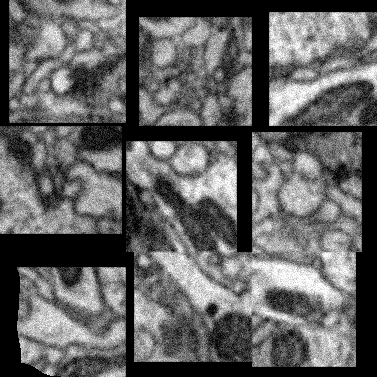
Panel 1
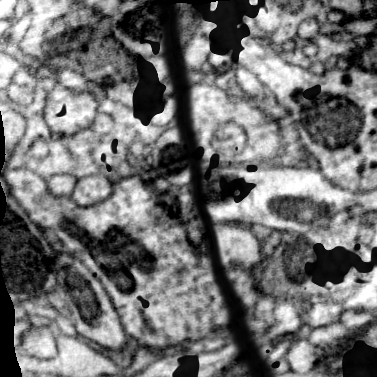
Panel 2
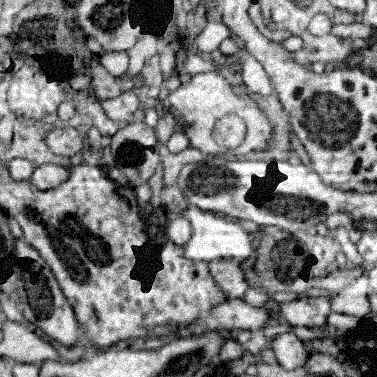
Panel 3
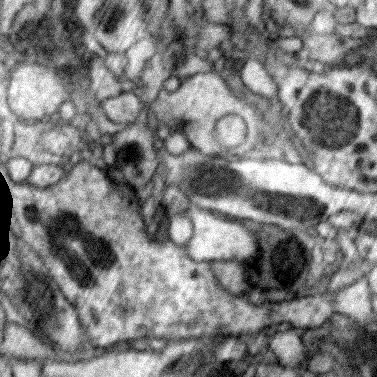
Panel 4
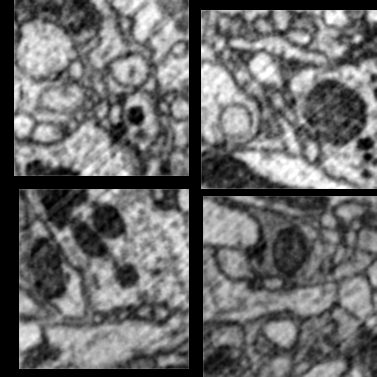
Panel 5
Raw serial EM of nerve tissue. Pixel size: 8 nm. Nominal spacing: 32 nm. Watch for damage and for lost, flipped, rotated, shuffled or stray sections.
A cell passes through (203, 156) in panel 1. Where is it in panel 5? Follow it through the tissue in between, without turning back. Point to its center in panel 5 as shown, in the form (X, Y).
(46, 134)

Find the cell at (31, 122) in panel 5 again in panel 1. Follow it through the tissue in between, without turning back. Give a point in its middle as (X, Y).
(164, 149)

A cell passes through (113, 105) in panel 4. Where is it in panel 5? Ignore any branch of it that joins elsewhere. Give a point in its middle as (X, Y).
(131, 71)

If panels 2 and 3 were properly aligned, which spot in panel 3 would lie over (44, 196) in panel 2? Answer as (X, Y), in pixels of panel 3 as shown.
(6, 178)

